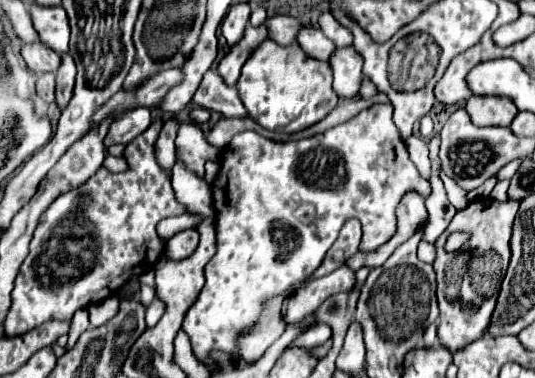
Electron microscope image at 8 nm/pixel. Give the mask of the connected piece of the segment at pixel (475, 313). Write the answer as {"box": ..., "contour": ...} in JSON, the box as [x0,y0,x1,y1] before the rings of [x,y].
{"box":[433,198,519,352],"contour":[[[491,198],[473,200],[465,210],[459,210],[453,216],[451,224],[447,226],[447,234],[451,234],[453,228],[469,232],[471,234],[469,244],[457,254],[445,254],[443,244],[447,240],[447,234],[441,234],[441,240],[435,242],[437,258],[433,262],[433,268],[437,274],[437,298],[441,310],[437,330],[441,346],[445,346],[449,352],[465,348],[467,342],[475,342],[477,338],[485,336],[489,328],[489,318],[497,304],[499,286],[503,282],[511,258],[509,238],[517,210],[519,202],[515,200],[505,202],[497,202]]]}

